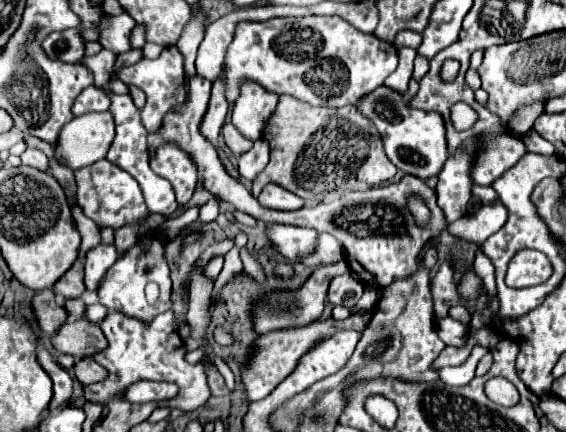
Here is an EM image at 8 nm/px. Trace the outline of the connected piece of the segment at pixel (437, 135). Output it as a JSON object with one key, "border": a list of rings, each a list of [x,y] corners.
{"border":[[[386,85],[374,89],[368,93],[368,97],[362,97],[356,107],[372,121],[372,125],[376,125],[384,143],[384,153],[402,173],[410,173],[420,179],[428,179],[440,173],[444,161],[448,159],[448,151],[444,139],[444,119],[438,113],[412,109],[402,93]]]}

